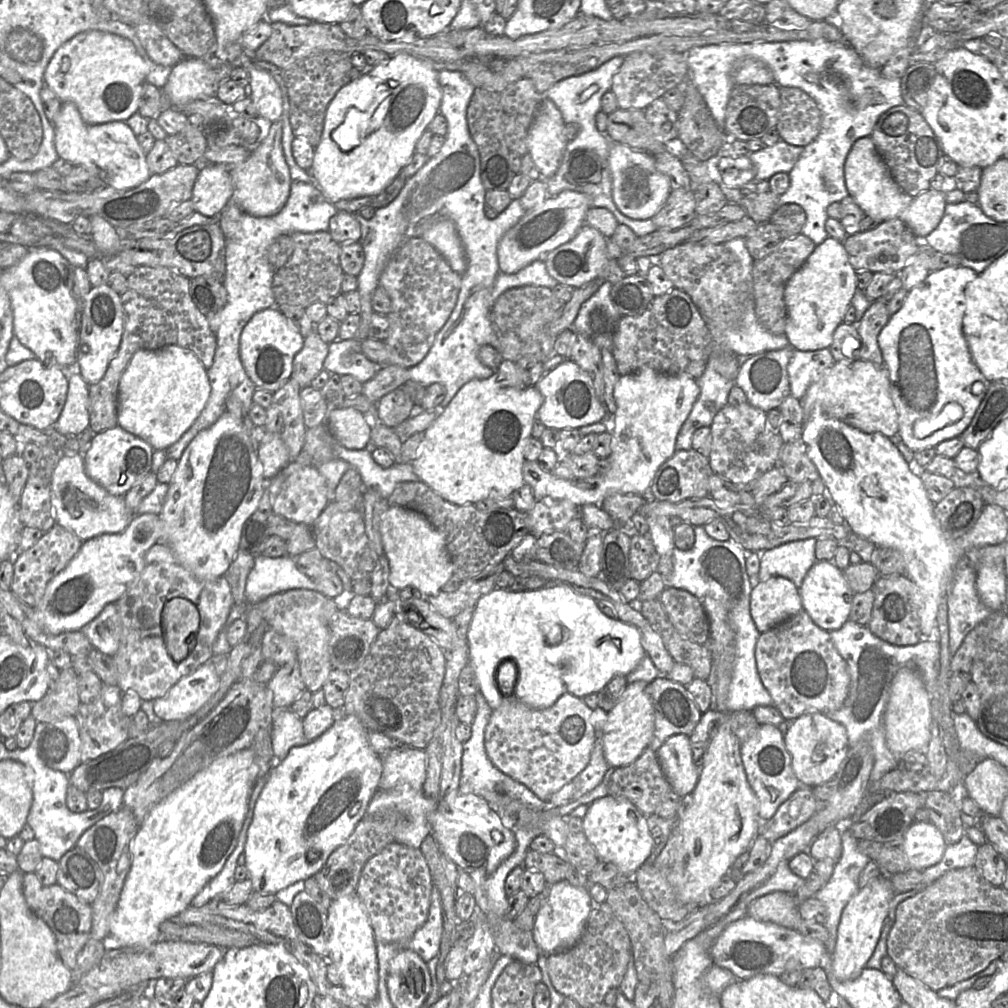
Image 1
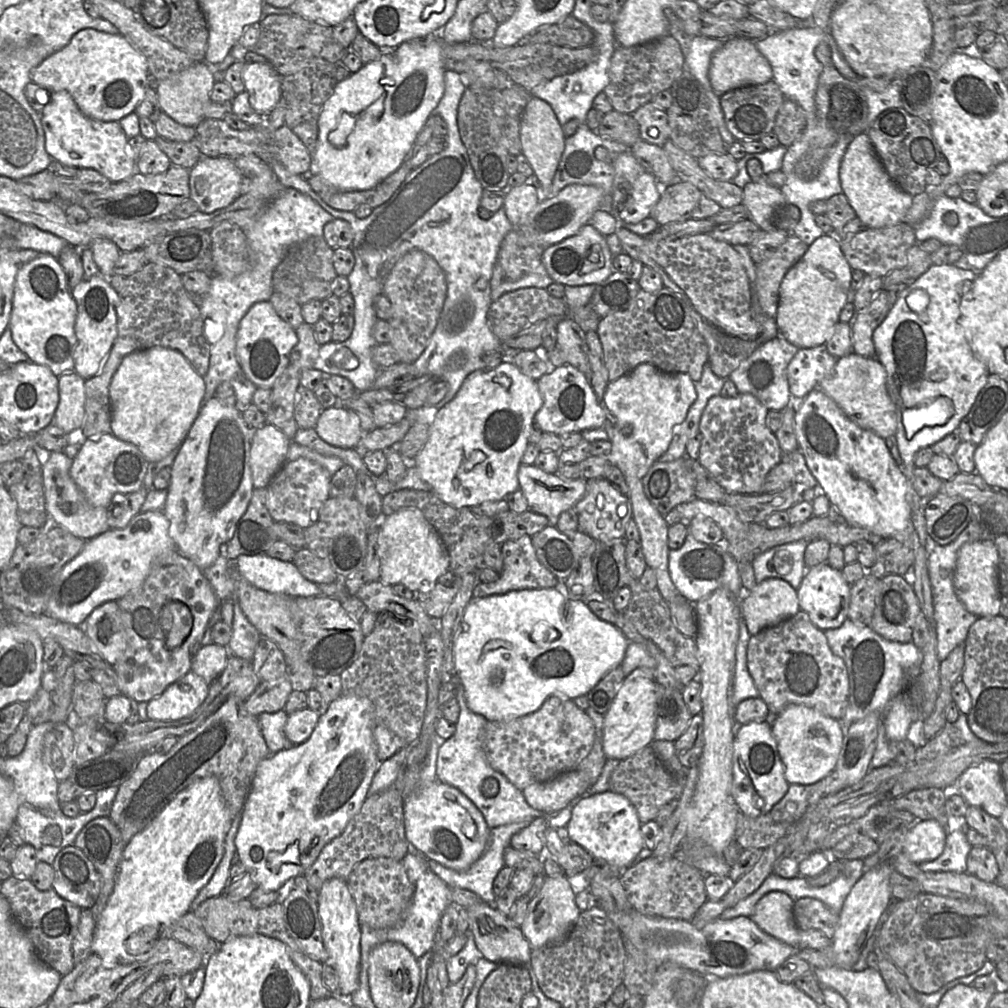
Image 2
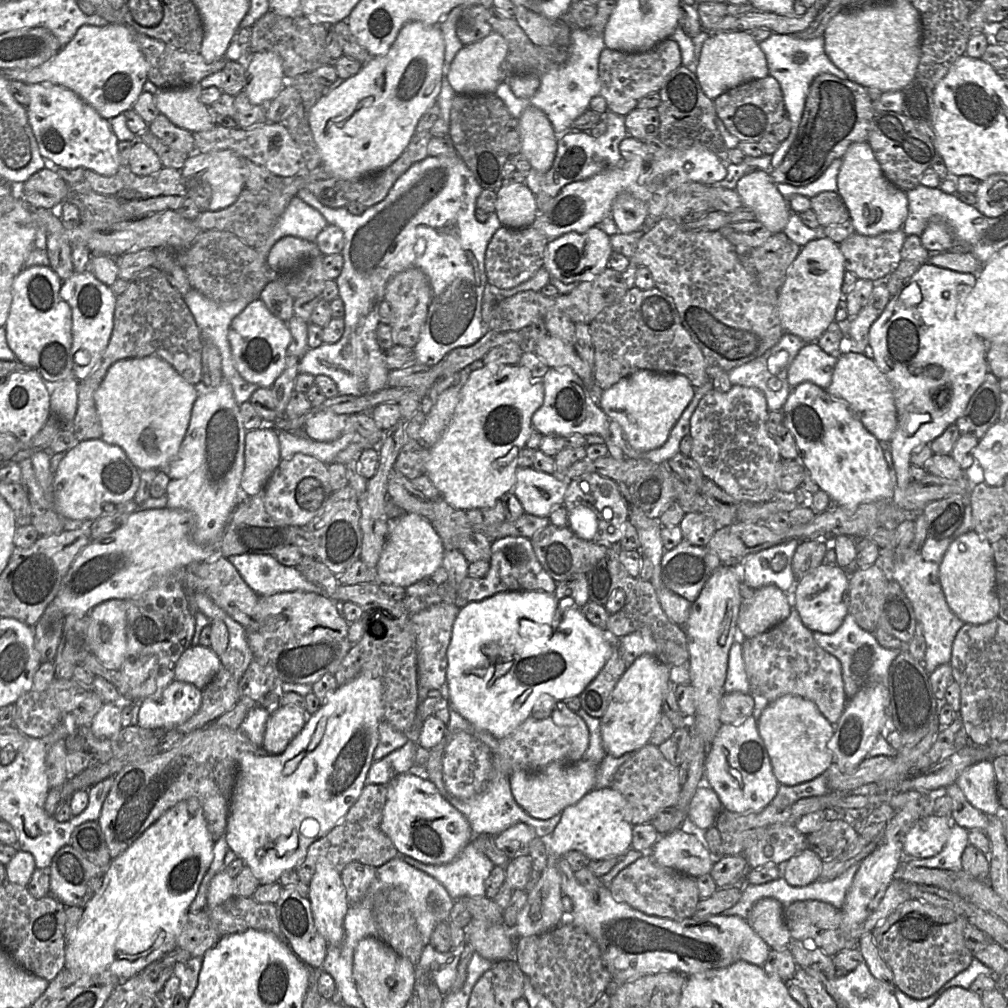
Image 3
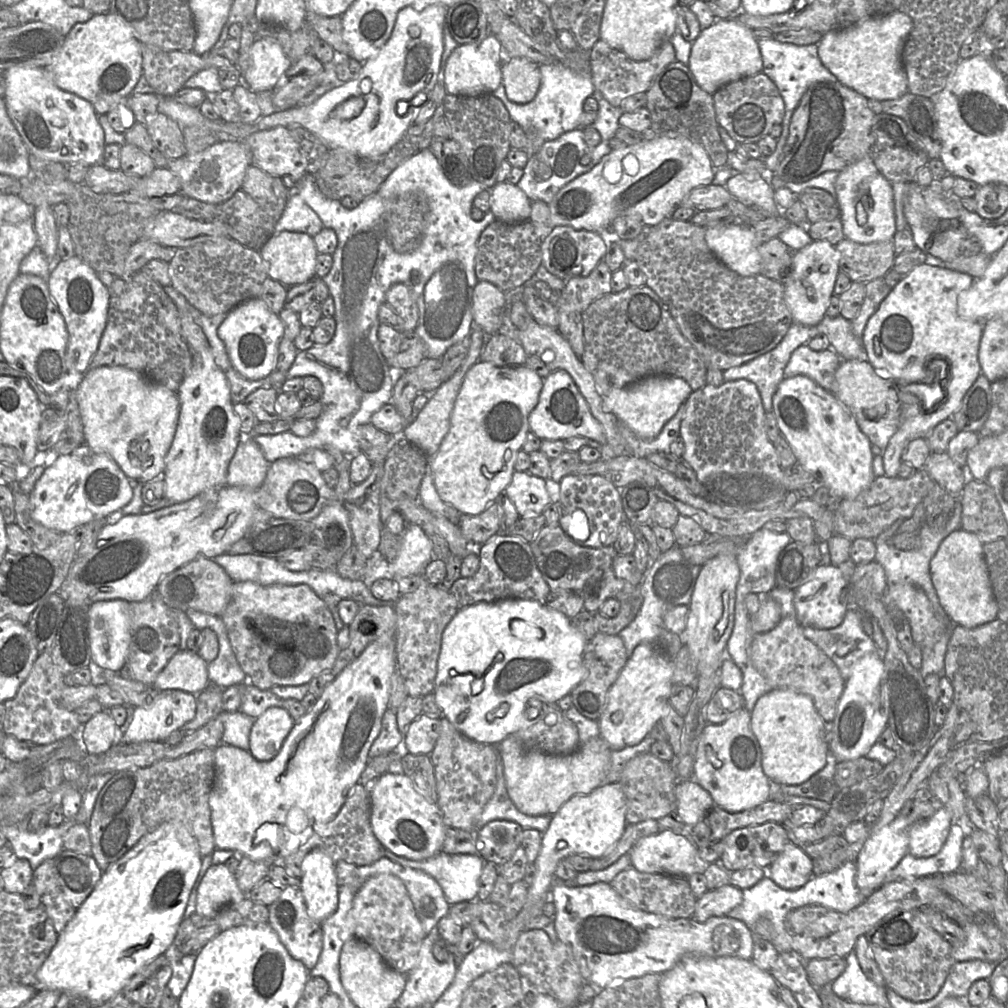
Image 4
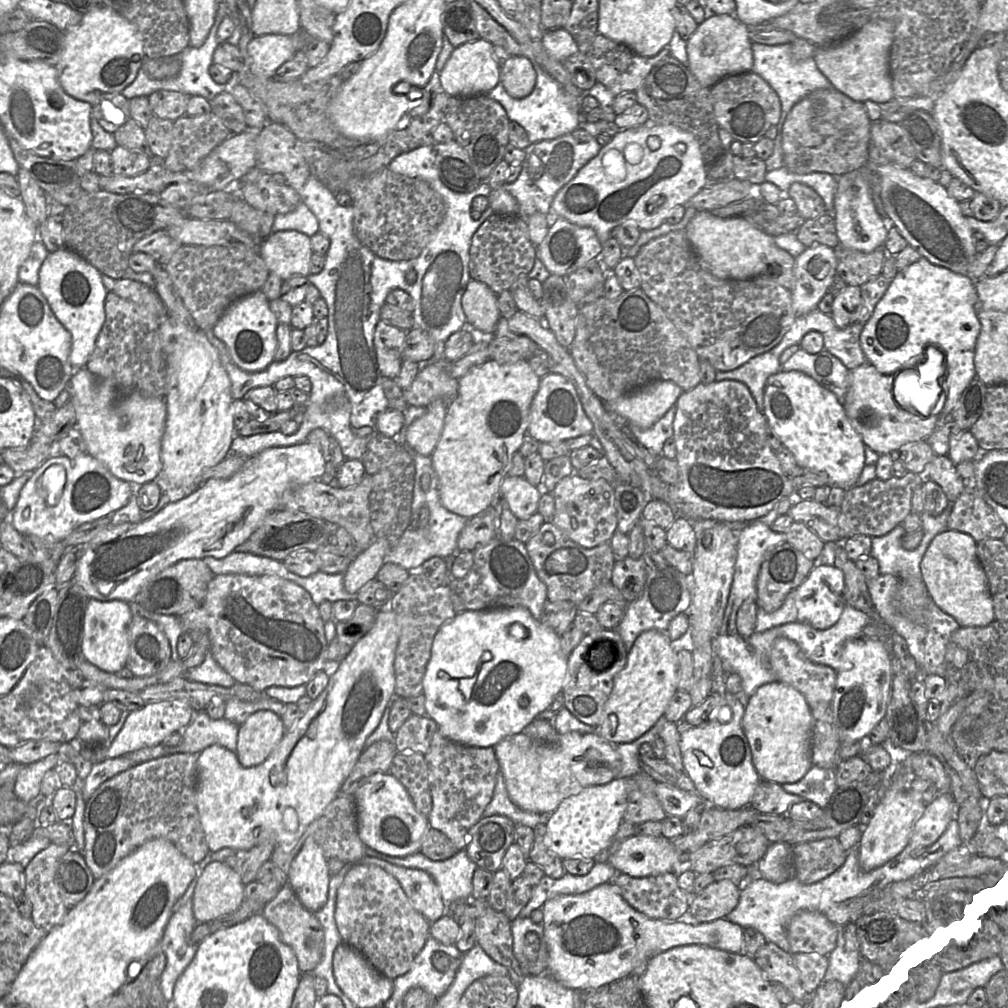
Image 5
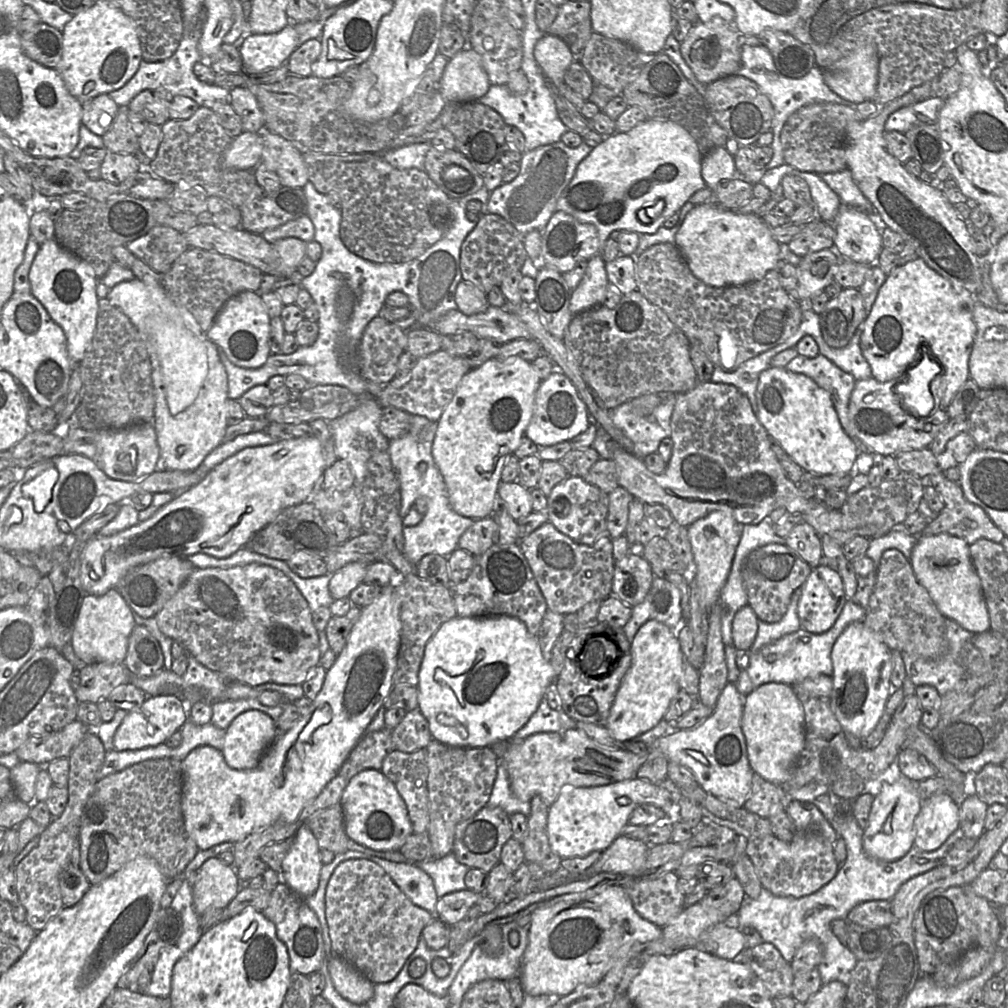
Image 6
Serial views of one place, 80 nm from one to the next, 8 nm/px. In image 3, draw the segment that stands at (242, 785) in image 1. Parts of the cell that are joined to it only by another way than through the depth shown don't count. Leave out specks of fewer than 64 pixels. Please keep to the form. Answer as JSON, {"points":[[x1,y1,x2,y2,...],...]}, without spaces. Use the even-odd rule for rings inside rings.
{"points":[[183,800,168,809,104,871,100,889,85,906,73,939,67,941,65,969,90,975,113,974,127,981,171,952,212,863,214,843,196,800]]}

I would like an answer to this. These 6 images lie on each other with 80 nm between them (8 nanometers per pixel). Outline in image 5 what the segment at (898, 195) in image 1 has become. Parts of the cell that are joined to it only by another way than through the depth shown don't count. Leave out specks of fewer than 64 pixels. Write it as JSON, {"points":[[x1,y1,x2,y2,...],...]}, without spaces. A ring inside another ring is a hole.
{"points":[[861,168,837,177,837,192,834,197,835,223,839,243,847,248,873,252,884,246,888,226,877,212,869,183]]}

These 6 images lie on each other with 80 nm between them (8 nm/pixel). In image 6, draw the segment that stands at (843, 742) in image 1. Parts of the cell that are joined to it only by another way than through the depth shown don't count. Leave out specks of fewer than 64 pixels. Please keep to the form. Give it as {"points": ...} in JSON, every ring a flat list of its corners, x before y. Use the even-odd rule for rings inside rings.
{"points":[[771,682,746,695,741,728,754,773,777,785,786,782,805,746,804,709,793,687]]}

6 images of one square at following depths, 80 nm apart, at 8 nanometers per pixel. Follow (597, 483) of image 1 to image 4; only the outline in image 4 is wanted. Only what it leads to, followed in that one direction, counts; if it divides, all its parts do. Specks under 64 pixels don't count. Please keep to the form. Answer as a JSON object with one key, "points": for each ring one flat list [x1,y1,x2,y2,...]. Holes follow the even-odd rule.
{"points":[[668,375,647,376,603,396,603,410,615,415,639,438,653,439,676,414,680,405,685,403,691,392,691,387,682,378],[515,471,504,494,514,503,519,518,532,518,542,514,552,501,546,480,531,475,528,471]]}

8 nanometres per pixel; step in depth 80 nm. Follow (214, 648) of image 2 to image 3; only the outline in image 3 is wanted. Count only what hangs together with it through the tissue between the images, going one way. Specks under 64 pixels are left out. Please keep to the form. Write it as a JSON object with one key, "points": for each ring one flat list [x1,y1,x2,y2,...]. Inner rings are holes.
{"points":[[193,645,186,649,174,669,174,680,203,690,222,668,220,657,210,648]]}

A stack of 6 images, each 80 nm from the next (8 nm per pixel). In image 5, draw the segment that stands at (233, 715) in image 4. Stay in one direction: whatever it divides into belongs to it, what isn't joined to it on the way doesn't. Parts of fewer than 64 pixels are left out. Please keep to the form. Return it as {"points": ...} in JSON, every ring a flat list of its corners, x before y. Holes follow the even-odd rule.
{"points":[[204,711,196,712,182,730,182,740,173,753,197,753,210,745,220,745,235,751,239,725,225,718,212,719]]}

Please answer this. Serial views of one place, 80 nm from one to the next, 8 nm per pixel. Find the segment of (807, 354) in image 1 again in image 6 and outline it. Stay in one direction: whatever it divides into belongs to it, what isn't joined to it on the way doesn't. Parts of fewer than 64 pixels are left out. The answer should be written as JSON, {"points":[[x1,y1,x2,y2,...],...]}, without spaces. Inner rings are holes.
{"points":[[819,354,814,358,797,355,785,367,794,373,802,373,813,379,817,385,828,391,844,431,854,440,858,452,869,451,855,436,854,427,849,418,849,402,855,387,854,377,841,370,827,357]]}

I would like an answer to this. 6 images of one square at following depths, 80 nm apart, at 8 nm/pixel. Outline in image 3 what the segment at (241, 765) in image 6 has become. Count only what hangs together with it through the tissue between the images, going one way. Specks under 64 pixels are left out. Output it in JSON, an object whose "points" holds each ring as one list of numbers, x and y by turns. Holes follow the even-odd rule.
{"points":[[296,707,274,708,265,726,261,748,271,755,282,753,303,729,309,715]]}

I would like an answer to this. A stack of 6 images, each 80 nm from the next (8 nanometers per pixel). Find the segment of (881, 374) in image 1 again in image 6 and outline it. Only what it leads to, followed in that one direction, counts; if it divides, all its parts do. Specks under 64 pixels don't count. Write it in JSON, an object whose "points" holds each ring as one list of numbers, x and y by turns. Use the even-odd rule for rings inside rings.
{"points":[[870,377,858,380,850,397,849,418,855,436,872,453,895,455,901,451,929,448,937,434,944,428,950,417,946,409,939,406,936,379,931,383,935,404,927,416,915,416,908,411,896,393,896,381,879,382]]}

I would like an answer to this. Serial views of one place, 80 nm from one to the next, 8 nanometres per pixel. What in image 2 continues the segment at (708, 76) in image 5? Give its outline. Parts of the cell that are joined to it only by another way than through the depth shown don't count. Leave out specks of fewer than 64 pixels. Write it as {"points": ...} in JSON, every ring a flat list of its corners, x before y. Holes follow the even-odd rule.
{"points":[[734,36,724,40,709,67,709,80,718,96,745,86,773,80,768,60,758,51,755,41]]}

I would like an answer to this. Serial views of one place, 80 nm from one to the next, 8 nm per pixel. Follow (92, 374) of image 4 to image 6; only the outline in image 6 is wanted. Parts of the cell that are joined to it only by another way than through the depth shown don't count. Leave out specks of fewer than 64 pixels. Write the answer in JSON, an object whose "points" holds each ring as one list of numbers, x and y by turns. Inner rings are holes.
{"points":[[140,423,122,430,98,429,93,432,97,453,92,460,110,479,135,482,156,470,165,469,162,465,156,431,152,423]]}

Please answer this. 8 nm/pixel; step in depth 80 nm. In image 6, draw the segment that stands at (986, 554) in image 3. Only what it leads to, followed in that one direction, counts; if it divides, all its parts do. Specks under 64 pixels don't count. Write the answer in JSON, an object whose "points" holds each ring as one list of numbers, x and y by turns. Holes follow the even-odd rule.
{"points":[[946,533,921,535,913,546,909,562,916,578,926,588,939,611,976,634,990,629,990,619,969,546,964,539]]}

